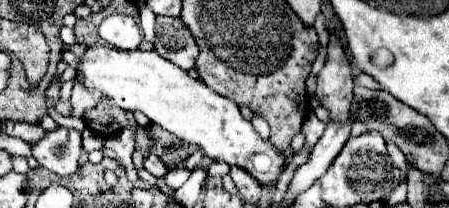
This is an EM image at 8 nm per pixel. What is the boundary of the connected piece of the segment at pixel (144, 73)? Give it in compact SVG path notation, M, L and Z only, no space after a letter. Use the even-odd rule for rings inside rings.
M92 45L74 65L88 91L100 91L120 109L142 111L152 123L174 133L186 143L198 145L210 159L238 165L254 175L262 185L272 185L284 169L284 155L270 141L260 139L252 123L246 121L232 99L208 89L192 79L184 69L166 61L156 51L122 51L110 45Z

